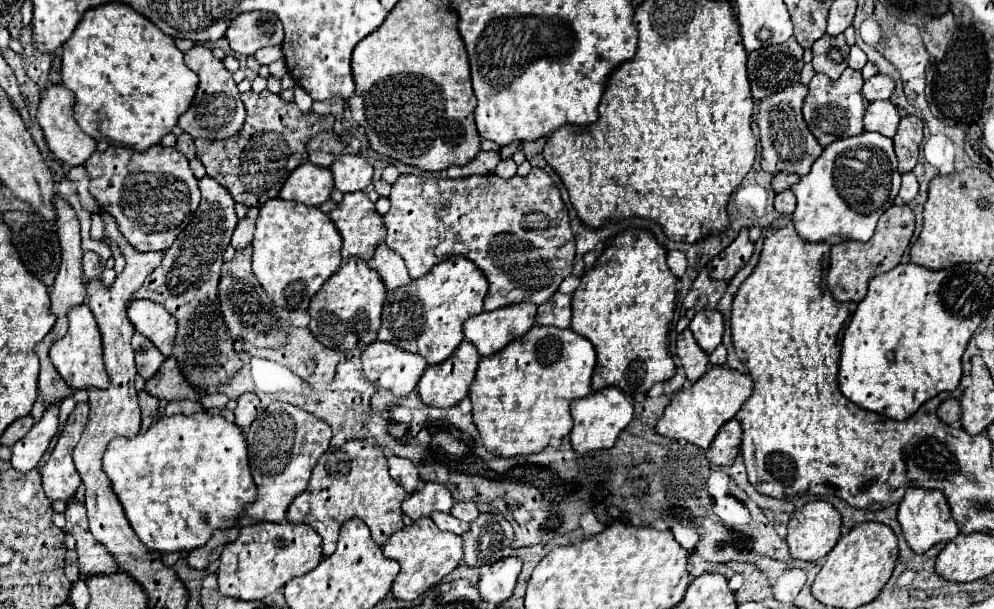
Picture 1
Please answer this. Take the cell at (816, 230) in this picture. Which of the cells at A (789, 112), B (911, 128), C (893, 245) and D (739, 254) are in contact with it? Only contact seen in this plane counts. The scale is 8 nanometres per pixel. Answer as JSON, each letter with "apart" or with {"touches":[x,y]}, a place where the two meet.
{"A":{"touches":[812,164]},"B":{"touches":[896,157]},"C":{"touches":[872,234]},"D":"apart"}

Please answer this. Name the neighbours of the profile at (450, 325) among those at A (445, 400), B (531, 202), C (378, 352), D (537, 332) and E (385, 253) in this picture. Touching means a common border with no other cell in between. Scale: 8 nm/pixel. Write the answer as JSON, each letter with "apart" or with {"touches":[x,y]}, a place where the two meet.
{"A":{"touches":[448,356]},"B":{"touches":[470,261]},"C":{"touches":[404,349]},"D":"apart","E":{"touches":[400,286]}}

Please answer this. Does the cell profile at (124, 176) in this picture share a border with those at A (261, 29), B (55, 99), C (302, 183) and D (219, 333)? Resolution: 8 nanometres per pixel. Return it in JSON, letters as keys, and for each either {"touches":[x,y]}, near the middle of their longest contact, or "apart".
{"A":"apart","B":{"touches":[89,157]},"C":"apart","D":{"touches":[191,219]}}

